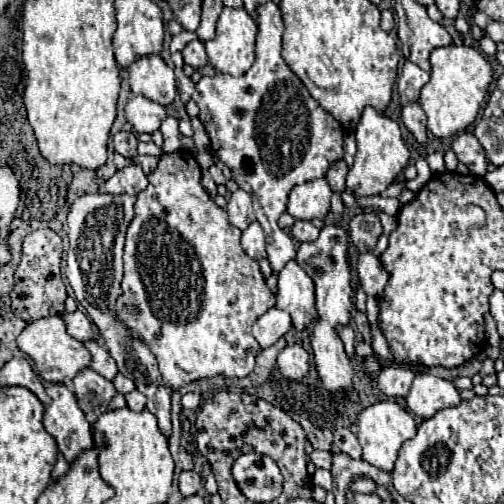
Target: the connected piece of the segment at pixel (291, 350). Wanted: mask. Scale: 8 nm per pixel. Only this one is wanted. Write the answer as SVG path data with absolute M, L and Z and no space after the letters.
M297 344L285 346L277 356L277 368L285 378L299 380L309 372L309 354Z

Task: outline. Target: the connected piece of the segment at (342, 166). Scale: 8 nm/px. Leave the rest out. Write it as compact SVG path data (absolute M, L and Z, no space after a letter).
M337 160L331 168L329 168L329 172L327 172L327 182L329 182L329 186L333 188L333 190L337 190L337 192L343 192L345 190L345 176L347 176L347 170L349 170L349 166L345 164L345 160Z

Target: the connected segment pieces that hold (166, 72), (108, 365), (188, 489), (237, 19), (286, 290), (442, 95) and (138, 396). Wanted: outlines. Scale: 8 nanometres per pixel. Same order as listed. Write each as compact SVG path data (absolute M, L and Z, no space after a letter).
M159 54L139 56L129 66L129 80L133 94L143 94L163 106L171 104L177 94L173 70L163 62Z
M85 340L83 346L89 350L91 354L91 364L89 368L93 368L95 372L99 372L101 376L105 376L107 380L113 380L117 374L117 366L115 360L109 356L109 352L105 350L105 346L99 340Z
M181 472L179 476L179 492L183 496L193 496L193 494L199 494L203 490L203 482L201 482L201 476L197 472Z
M225 8L217 20L217 36L205 42L209 62L215 70L243 76L255 62L257 22L247 10Z
M291 260L279 272L279 292L277 292L277 308L289 312L293 326L297 330L305 328L315 320L315 288L313 280L307 272Z
M441 46L431 52L431 80L421 88L421 108L427 114L427 128L437 138L451 138L475 122L493 82L493 66L471 46Z
M139 390L129 392L125 398L127 398L127 408L131 408L133 412L141 412L145 408L145 396Z

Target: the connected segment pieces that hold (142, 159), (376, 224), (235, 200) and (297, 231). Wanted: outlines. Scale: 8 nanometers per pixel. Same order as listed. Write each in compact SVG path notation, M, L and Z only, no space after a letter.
M137 155L136 157L133 158L133 160L139 162L145 174L148 175L153 170L155 170L160 160L160 157L153 158L153 156L150 155Z
M377 214L355 216L349 224L349 238L359 252L371 252L381 234L383 234L383 224Z
M235 190L229 198L227 204L227 214L229 214L229 222L233 226L237 226L239 230L245 230L251 222L255 222L255 214L253 214L253 206L251 206L251 196L245 190Z
M295 220L291 226L291 234L297 242L313 242L319 236L319 228L315 228L309 220Z

